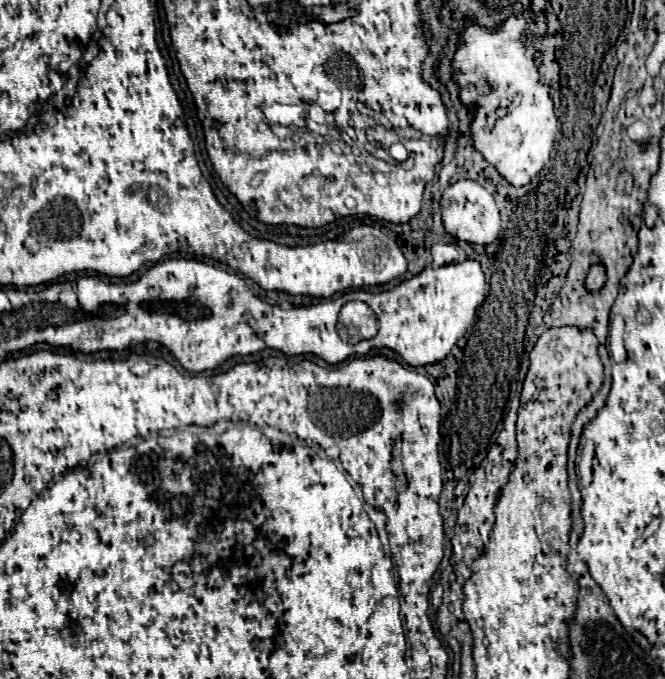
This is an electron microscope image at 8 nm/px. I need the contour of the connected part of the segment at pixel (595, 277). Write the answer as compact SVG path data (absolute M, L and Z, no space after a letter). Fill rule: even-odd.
M592 267L590 271L588 271L588 277L586 277L586 287L590 289L590 291L596 291L596 289L600 289L602 285L604 285L604 281L606 281L606 273L604 273L604 267Z

